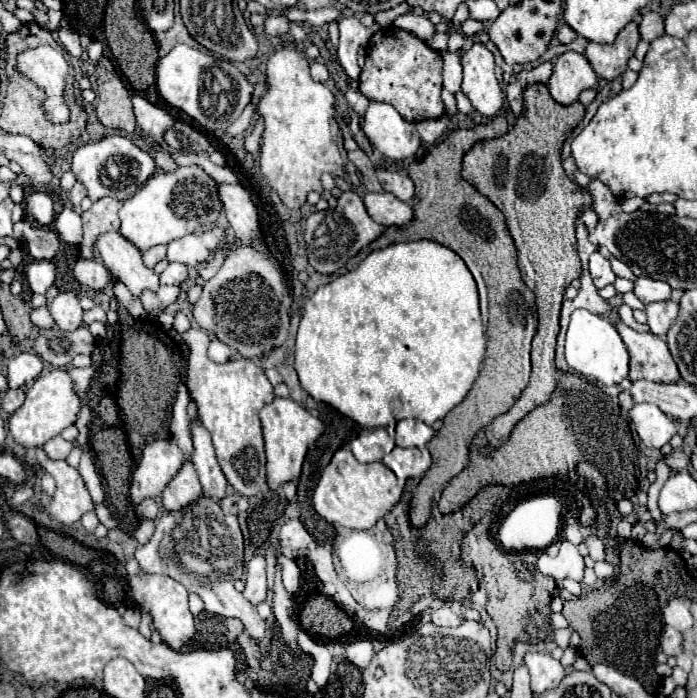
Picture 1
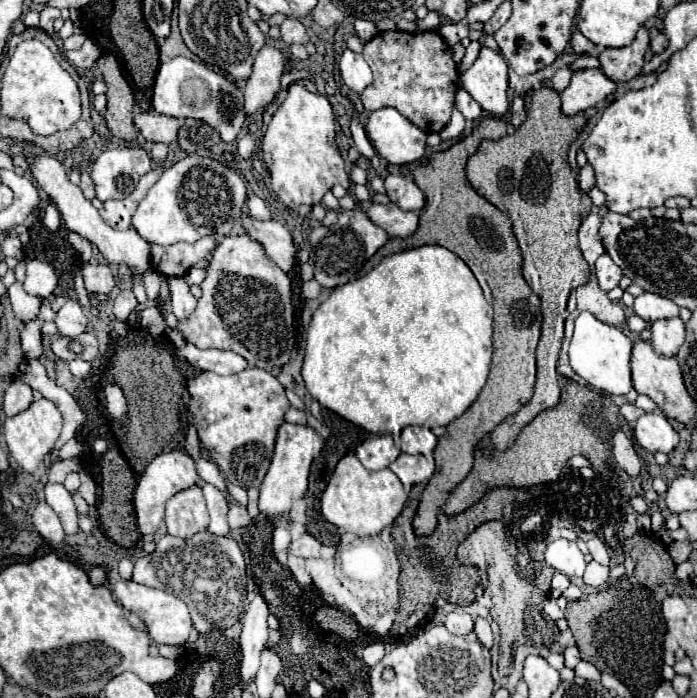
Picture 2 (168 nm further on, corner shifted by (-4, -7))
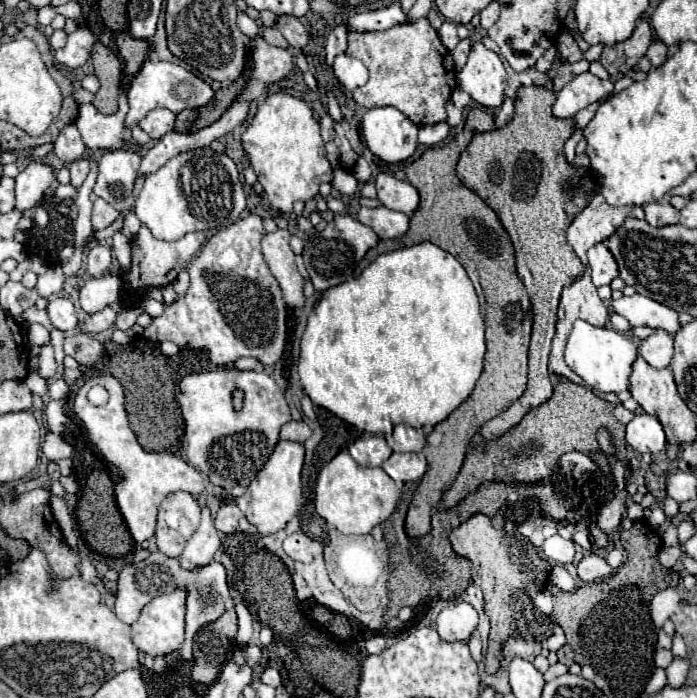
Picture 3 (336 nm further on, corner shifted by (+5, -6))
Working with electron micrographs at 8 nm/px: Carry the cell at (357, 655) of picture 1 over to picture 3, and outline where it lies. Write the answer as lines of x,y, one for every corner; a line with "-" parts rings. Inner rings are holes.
372,636
370,640
366,640
366,652
368,654
380,654
384,648
386,648
384,636

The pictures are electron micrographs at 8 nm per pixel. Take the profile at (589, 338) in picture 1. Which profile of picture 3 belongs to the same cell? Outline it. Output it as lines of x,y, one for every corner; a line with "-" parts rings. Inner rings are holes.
586,320
574,322
564,348
564,360
568,368
574,370
586,382
588,388
598,392
614,392
614,394
628,390
628,376
636,356
638,356
638,350
626,334
604,326
602,328
592,326

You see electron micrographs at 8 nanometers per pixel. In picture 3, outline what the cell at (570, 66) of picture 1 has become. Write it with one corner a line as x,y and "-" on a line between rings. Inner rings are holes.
584,72
558,92
558,98
552,106
552,114
558,118
572,118
578,110
612,94
612,88
614,84
610,80
600,80
598,76

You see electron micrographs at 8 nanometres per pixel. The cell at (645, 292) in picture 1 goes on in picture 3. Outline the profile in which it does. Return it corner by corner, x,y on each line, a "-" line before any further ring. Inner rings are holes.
642,294
634,296
622,296
620,300
612,302
612,310
624,316
632,326
648,326
648,328
664,328
666,332
674,334
680,324
678,324
678,314

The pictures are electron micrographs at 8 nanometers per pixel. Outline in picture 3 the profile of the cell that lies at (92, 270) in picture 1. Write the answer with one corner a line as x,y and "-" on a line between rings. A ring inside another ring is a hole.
94,246
90,252
88,252
88,260
86,260
86,270
92,278
102,278
108,268
110,268
110,262
112,262
112,252
110,248
106,246

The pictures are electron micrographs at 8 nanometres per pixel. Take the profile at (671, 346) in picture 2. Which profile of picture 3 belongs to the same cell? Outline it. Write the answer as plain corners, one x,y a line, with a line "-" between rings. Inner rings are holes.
658,328
658,330
654,330
652,336
642,340
640,356
654,368
666,368
672,360
672,354
674,354
672,342
674,342
672,336
666,330

